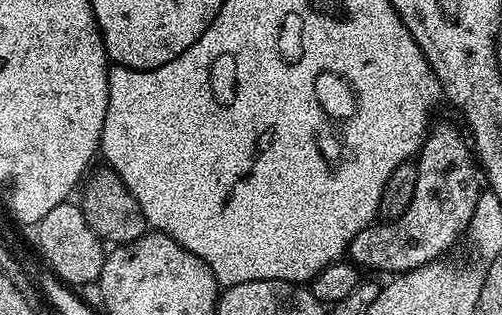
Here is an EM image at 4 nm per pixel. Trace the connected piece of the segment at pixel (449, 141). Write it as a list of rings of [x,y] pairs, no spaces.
[[[437,124],[428,131],[417,153],[416,189],[408,209],[395,220],[373,222],[348,246],[346,255],[356,268],[368,268],[371,274],[411,272],[446,257],[446,252],[464,239],[479,201],[481,173],[464,133],[451,124]]]

